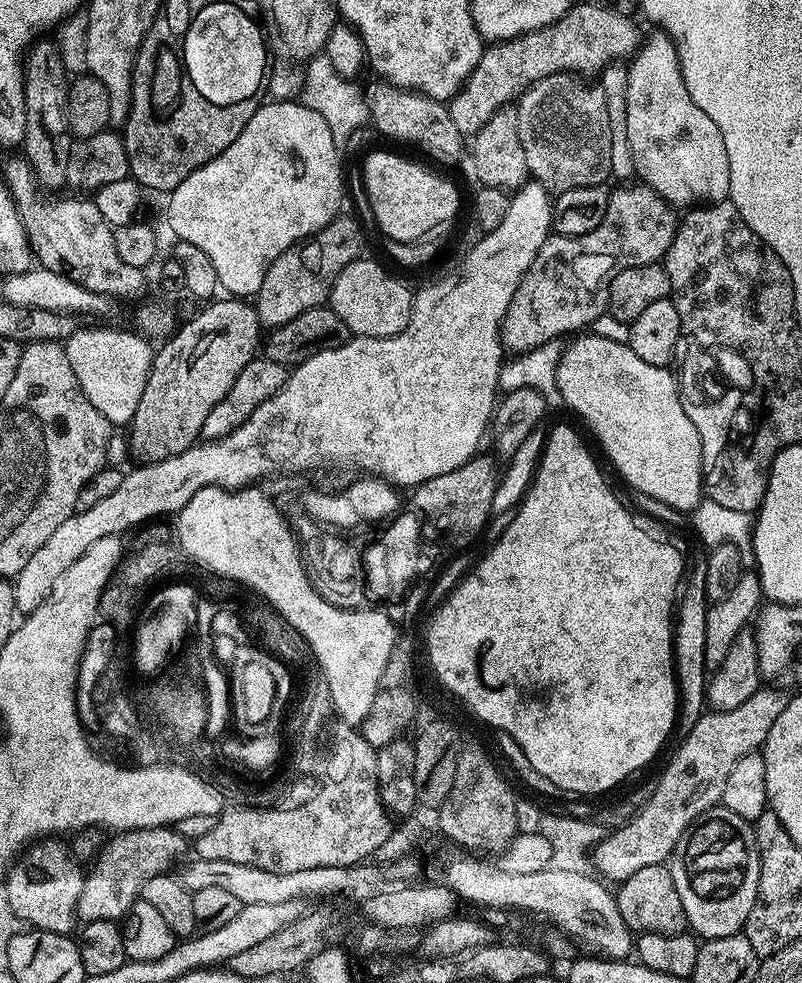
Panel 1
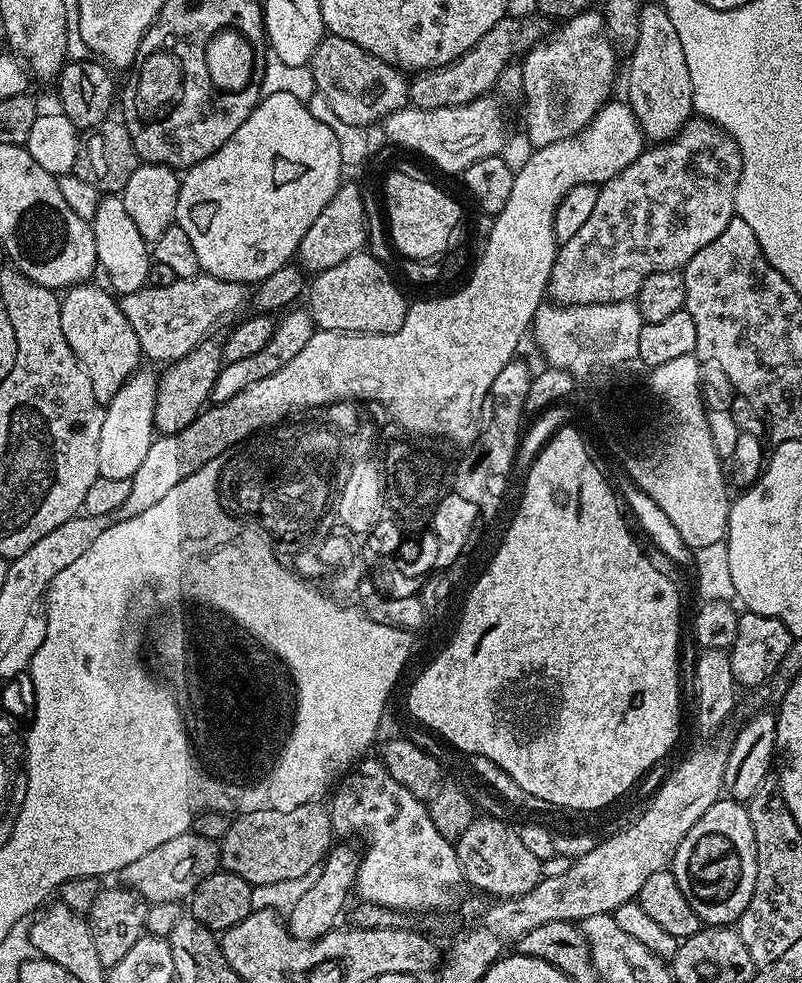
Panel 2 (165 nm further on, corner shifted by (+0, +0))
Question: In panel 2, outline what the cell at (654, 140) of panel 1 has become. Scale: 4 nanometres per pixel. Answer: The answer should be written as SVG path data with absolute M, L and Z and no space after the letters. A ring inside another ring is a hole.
M645 3L641 7L639 36L630 57L627 104L649 141L657 144L673 139L691 119L694 109L686 54L683 53L678 32L661 3Z

